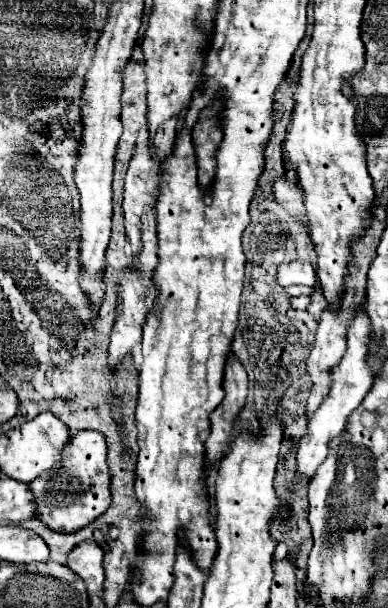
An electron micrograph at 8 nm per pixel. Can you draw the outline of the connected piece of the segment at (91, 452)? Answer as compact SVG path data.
M82 430L72 436L62 450L60 466L40 474L40 478L32 480L28 486L36 502L36 518L40 518L50 530L70 534L94 522L110 506L110 474L106 466L104 436L96 430Z

